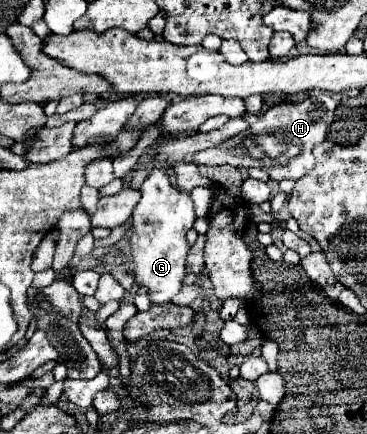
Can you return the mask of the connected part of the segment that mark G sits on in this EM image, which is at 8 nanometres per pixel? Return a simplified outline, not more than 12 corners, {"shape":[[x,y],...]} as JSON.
{"shape":[[153,169],[125,267],[153,305],[183,287],[195,211]]}

